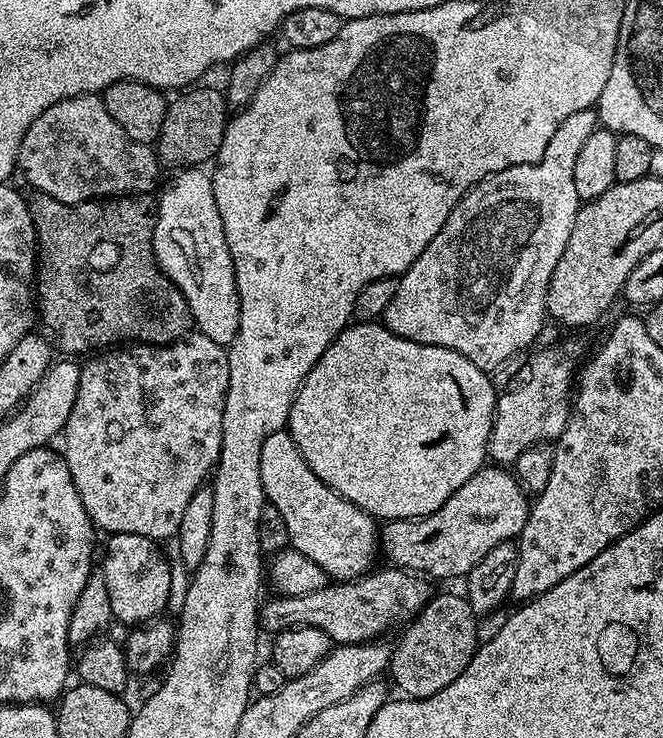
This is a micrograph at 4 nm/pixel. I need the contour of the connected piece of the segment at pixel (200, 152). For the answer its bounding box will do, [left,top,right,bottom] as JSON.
[154,86,226,166]

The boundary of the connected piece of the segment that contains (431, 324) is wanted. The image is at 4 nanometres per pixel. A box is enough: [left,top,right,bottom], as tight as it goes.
[382,108,598,370]

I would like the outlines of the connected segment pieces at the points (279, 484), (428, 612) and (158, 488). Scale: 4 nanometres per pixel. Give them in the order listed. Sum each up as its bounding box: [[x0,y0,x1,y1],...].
[[262,430,378,581],[390,595,478,702],[62,330,230,542]]

